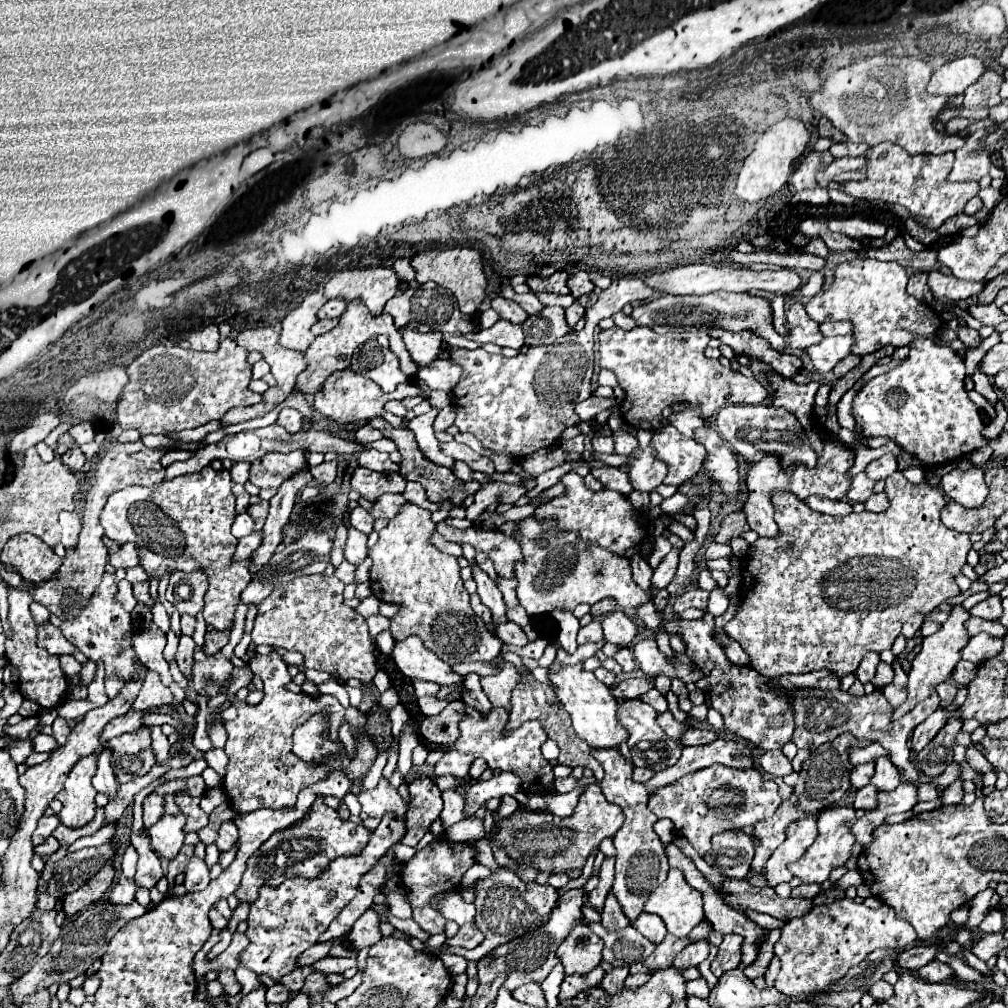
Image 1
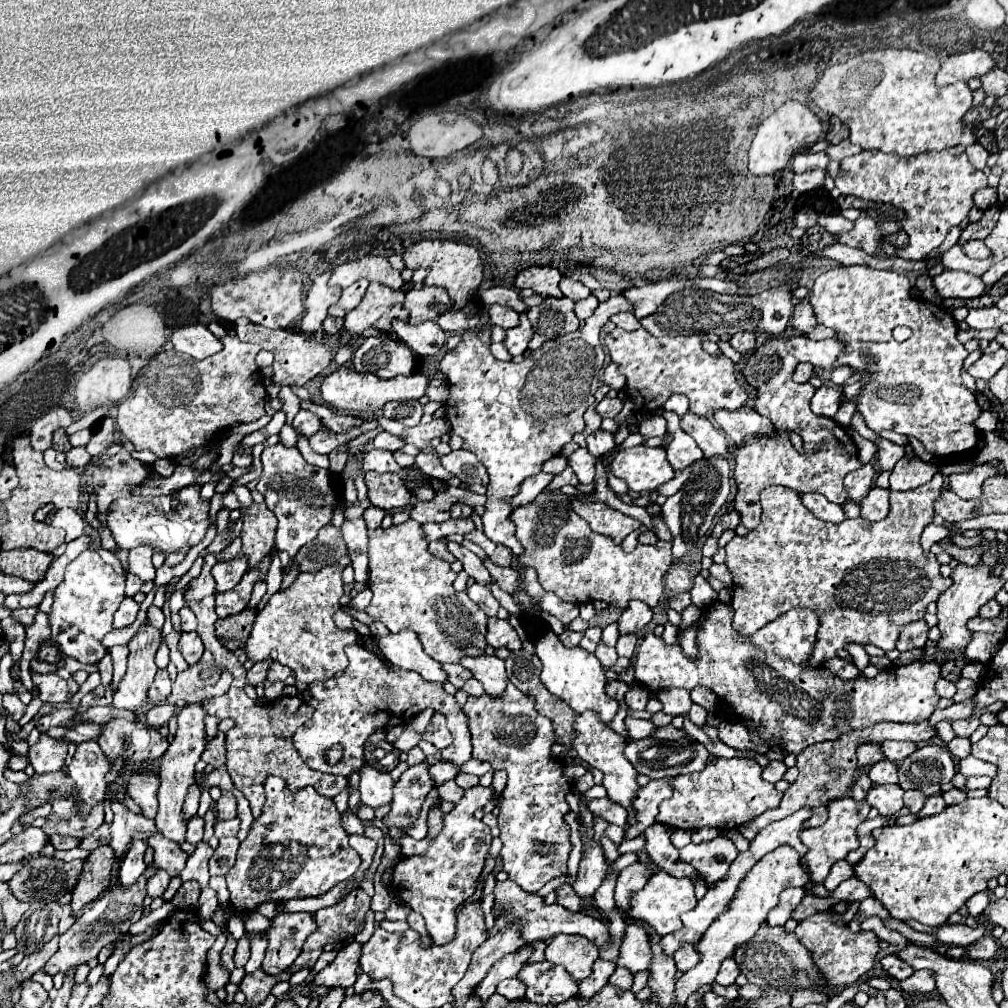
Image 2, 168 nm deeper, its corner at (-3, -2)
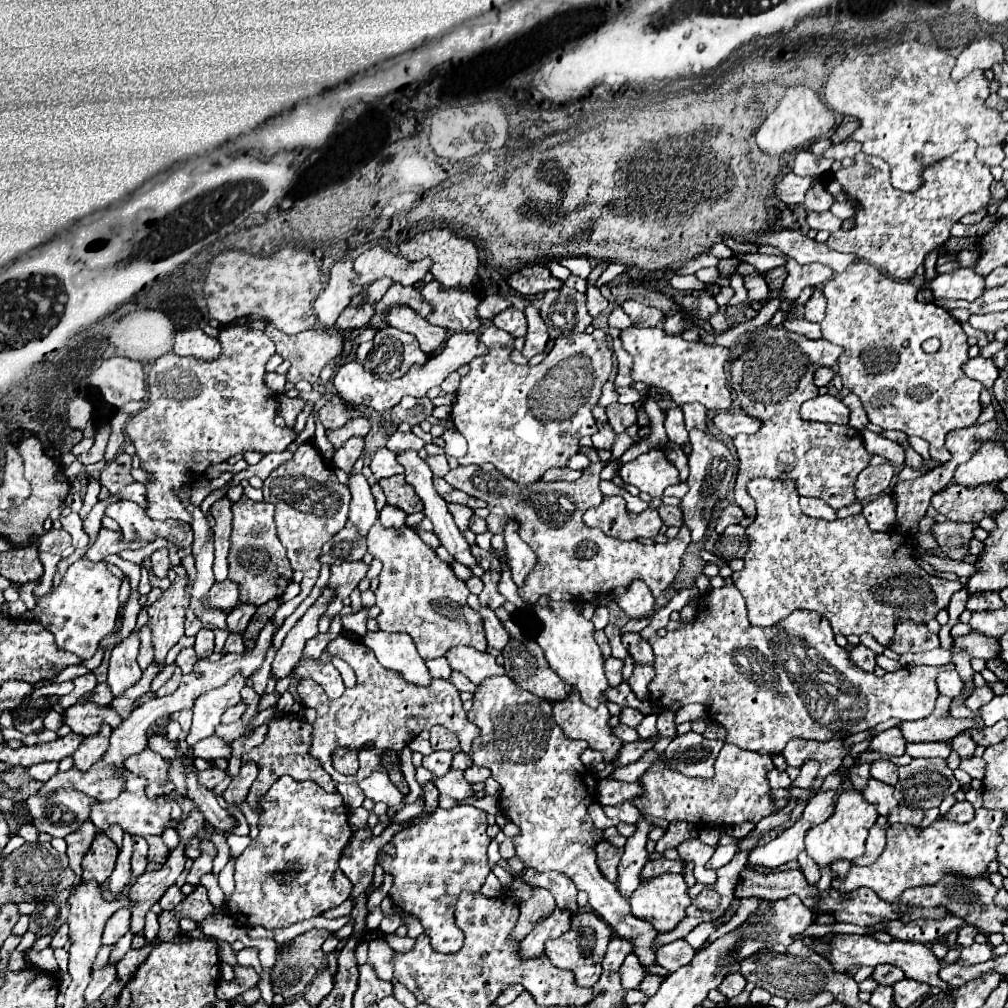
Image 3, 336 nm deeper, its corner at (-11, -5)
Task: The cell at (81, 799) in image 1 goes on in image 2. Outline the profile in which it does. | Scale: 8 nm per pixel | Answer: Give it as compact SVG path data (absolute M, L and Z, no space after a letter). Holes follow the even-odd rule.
M82 742L76 748L76 754L68 766L68 774L74 782L74 792L70 798L78 804L78 816L86 816L86 812L106 798L106 774L110 764L106 762L98 742Z

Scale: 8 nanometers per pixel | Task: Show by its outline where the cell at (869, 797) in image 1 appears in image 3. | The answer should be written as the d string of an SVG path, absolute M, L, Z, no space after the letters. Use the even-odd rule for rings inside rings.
M858 763L858 765L852 765L852 767L848 769L848 777L850 777L854 789L862 791L862 789L866 787L866 783L868 783L868 779L870 779L868 769L870 769L868 763Z

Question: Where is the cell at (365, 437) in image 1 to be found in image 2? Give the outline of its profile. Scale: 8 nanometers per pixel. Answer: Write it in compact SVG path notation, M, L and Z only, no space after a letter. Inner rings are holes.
M380 432L380 434L372 440L372 446L394 452L394 450L400 450L400 448L404 446L404 442L402 442L398 436L392 436L390 432Z

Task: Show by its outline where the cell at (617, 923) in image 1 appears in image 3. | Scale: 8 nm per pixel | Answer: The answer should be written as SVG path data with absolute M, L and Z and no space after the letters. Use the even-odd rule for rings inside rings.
M654 859L654 861L648 861L642 869L642 875L640 879L652 879L656 875L662 875L662 873L682 873L682 867L684 863L678 859L678 861L672 861L672 859Z

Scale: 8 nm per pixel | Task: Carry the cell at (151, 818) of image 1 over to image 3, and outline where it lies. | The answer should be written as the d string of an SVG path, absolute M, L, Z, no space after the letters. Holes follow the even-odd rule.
M149 748L132 755L124 763L124 766L132 773L142 771L146 775L146 779L148 779L146 793L150 795L150 799L170 791L169 765L159 754Z

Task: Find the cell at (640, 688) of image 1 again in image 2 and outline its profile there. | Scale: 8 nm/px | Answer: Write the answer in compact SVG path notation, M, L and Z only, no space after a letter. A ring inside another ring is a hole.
M614 680L614 682L608 682L606 692L608 692L612 698L616 698L617 701L621 701L626 692L628 692L628 688L632 688L632 686L630 686L630 684L626 684L626 682Z

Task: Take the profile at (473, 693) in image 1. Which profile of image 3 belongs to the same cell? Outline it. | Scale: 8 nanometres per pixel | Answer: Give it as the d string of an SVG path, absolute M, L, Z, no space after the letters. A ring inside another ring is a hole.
M452 671L450 683L452 683L458 691L470 691L470 693L476 691L476 685L474 685L472 681L468 681L468 679L466 679L462 673L458 673L458 671Z

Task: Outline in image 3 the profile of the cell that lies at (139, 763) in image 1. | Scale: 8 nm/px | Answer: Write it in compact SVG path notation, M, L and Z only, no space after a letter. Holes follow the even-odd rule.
M78 703L66 709L64 723L72 729L72 733L88 737L94 735L102 723L108 723L112 729L116 729L122 723L122 717L110 707L100 707L94 703Z

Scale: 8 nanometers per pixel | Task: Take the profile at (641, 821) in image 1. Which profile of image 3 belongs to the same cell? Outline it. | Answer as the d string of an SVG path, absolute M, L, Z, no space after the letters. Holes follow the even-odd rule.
M572 689L566 699L552 703L554 719L558 721L566 737L584 739L588 741L590 749L604 753L604 761L614 761L622 747L622 741L612 735L612 729L608 725L610 713L606 709L606 703L600 703L598 709L592 709L582 703L576 693L578 691Z

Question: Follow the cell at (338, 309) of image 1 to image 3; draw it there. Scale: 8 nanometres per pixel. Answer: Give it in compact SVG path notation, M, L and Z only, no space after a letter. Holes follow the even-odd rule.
M384 277L384 279L378 279L378 281L374 281L366 291L362 291L360 295L356 295L356 297L352 299L352 303L358 305L362 299L366 299L366 301L370 301L370 303L374 305L374 303L378 303L378 301L384 297L384 293L388 291L388 287L390 287L392 283L394 283L394 281L392 281L392 279L386 279L386 277Z

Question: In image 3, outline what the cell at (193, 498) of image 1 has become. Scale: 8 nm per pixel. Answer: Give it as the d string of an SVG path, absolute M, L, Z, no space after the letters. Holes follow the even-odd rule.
M132 501L112 503L106 509L106 515L120 525L124 539L130 541L154 541L156 537L164 537L180 547L184 545L184 541L192 543L192 531L188 529L186 523L178 523L174 519L168 521L148 519L146 511ZM180 535L184 535L184 539Z

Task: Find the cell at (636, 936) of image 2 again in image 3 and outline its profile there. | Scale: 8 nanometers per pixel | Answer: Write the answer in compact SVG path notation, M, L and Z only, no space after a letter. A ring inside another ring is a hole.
M630 953L624 959L624 963L622 963L622 967L620 967L618 973L620 973L620 981L622 981L622 989L624 991L638 989L638 985L646 977L646 973L644 973L644 969L642 969L642 965L640 965L640 961L638 961L638 957L634 953Z

